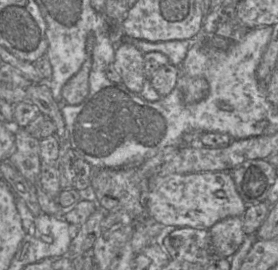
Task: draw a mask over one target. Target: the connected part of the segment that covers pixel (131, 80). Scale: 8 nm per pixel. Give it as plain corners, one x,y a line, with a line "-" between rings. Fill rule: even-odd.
123,41
116,46
113,64
122,78
122,83
131,92
139,94
146,79
144,54
130,42

